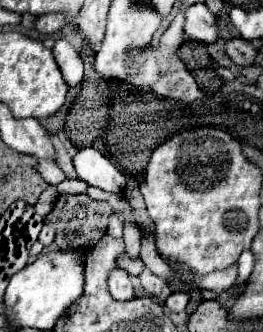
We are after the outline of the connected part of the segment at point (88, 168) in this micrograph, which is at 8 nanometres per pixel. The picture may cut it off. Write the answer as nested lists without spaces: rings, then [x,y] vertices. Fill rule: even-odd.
[[[81,148],[73,156],[73,166],[83,182],[105,192],[121,192],[125,188],[125,176],[95,148]]]

